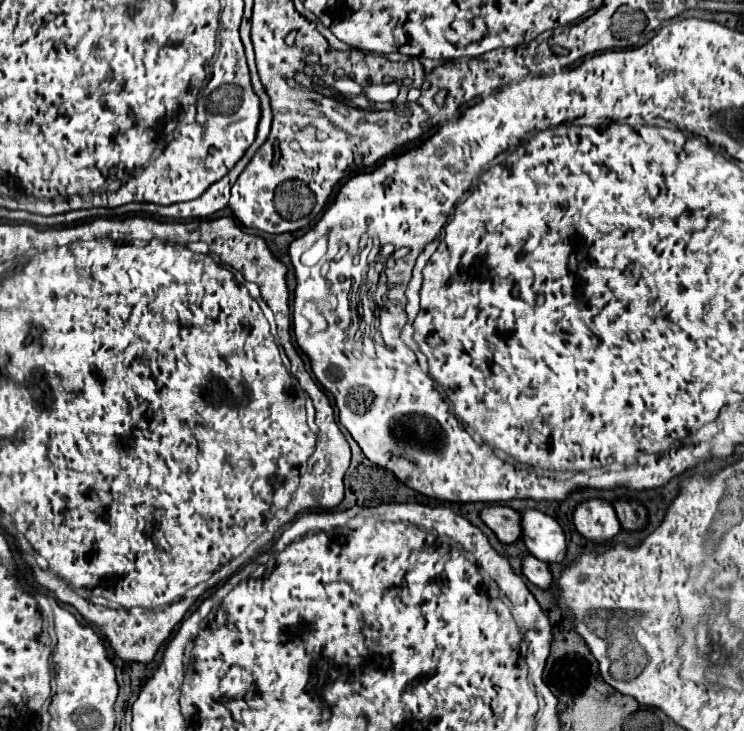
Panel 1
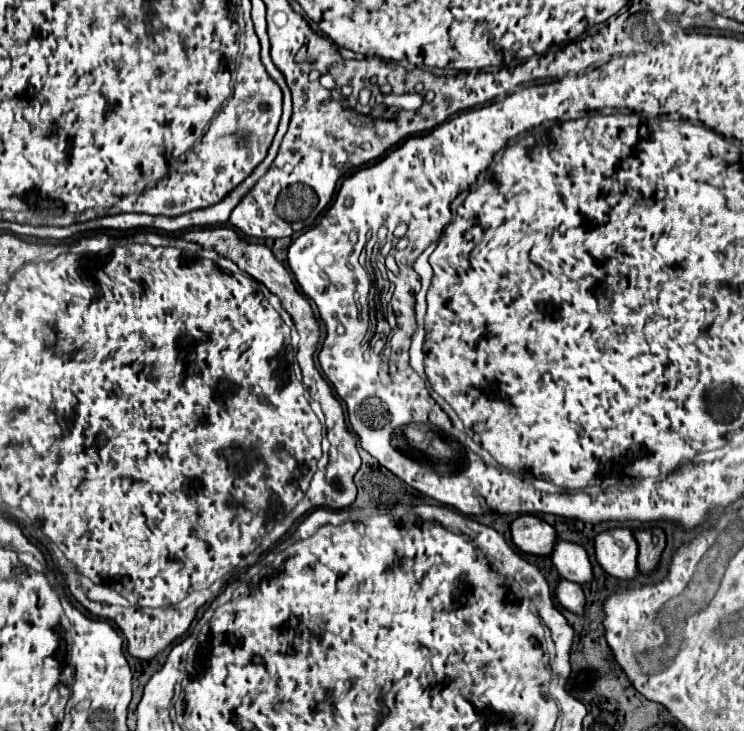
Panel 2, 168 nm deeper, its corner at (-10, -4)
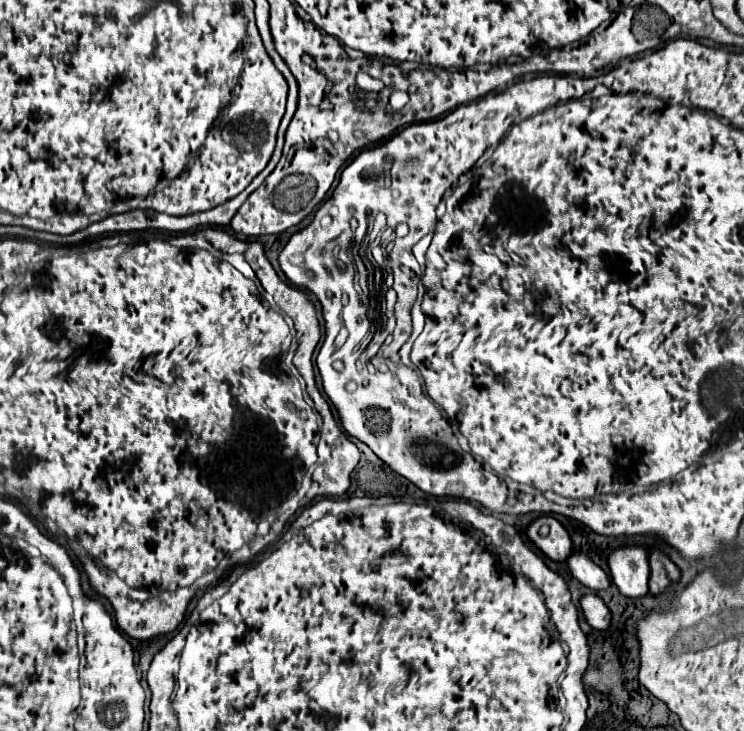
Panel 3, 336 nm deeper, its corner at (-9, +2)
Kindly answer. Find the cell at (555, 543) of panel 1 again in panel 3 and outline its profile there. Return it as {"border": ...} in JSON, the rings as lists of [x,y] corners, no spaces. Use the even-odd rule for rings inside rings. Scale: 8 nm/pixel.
{"border":[[[575,552],[567,560],[567,566],[569,566],[571,574],[593,592],[601,592],[601,590],[607,590],[611,586],[609,576],[593,560],[589,560],[587,556],[583,556],[579,552]]]}

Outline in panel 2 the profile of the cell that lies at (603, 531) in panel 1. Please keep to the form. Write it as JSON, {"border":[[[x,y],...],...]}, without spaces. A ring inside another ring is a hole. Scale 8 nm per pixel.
{"border":[[[608,528],[594,538],[596,560],[612,576],[630,580],[636,576],[638,544],[628,528]]]}

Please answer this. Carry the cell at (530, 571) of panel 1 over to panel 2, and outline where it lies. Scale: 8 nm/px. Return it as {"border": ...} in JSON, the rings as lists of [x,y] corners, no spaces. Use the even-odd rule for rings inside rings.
{"border":[[[560,578],[560,580],[556,582],[554,596],[556,596],[556,600],[558,600],[566,610],[576,612],[576,614],[582,614],[582,612],[584,612],[584,594],[582,594],[580,584],[574,584],[574,582],[570,582],[570,580]]]}

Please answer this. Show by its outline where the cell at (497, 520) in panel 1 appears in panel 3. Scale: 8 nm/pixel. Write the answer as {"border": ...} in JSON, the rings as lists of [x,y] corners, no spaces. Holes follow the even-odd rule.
{"border":[[[551,516],[537,518],[527,528],[527,536],[545,556],[555,562],[565,562],[565,558],[573,554],[573,542],[569,532]]]}

